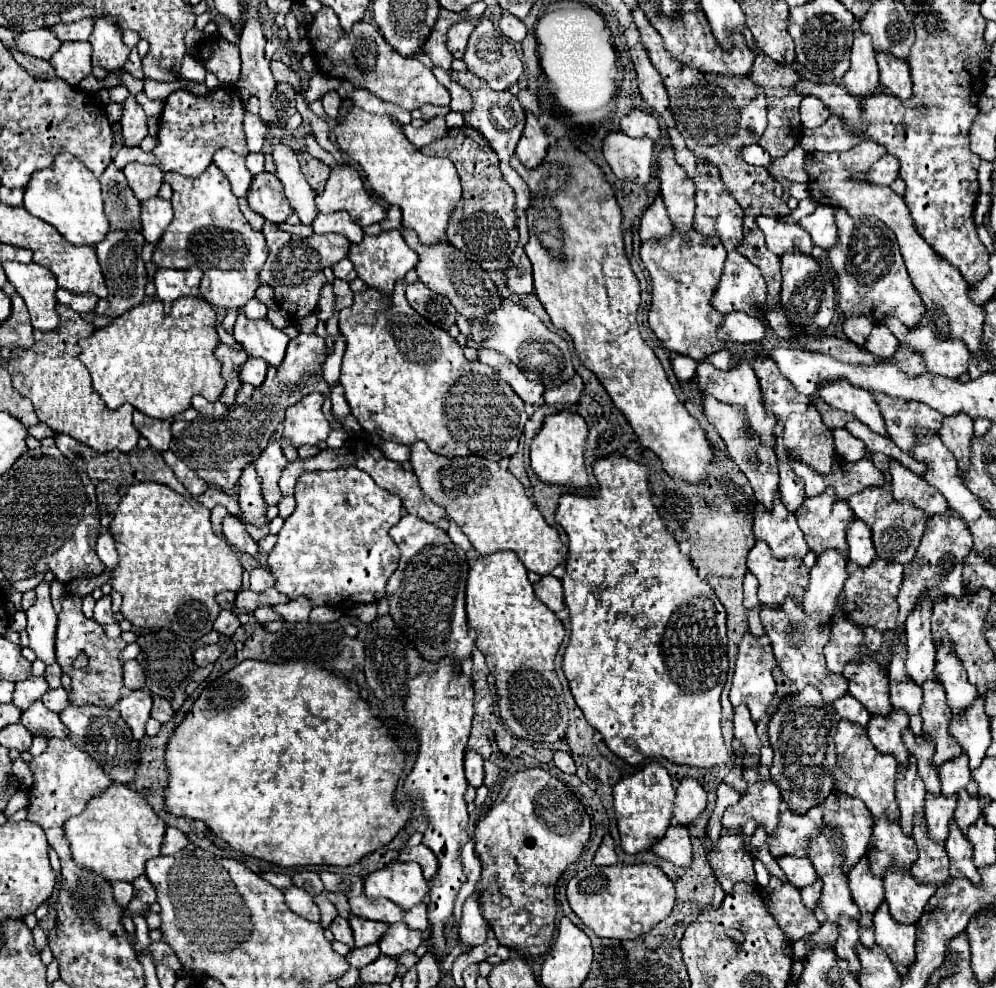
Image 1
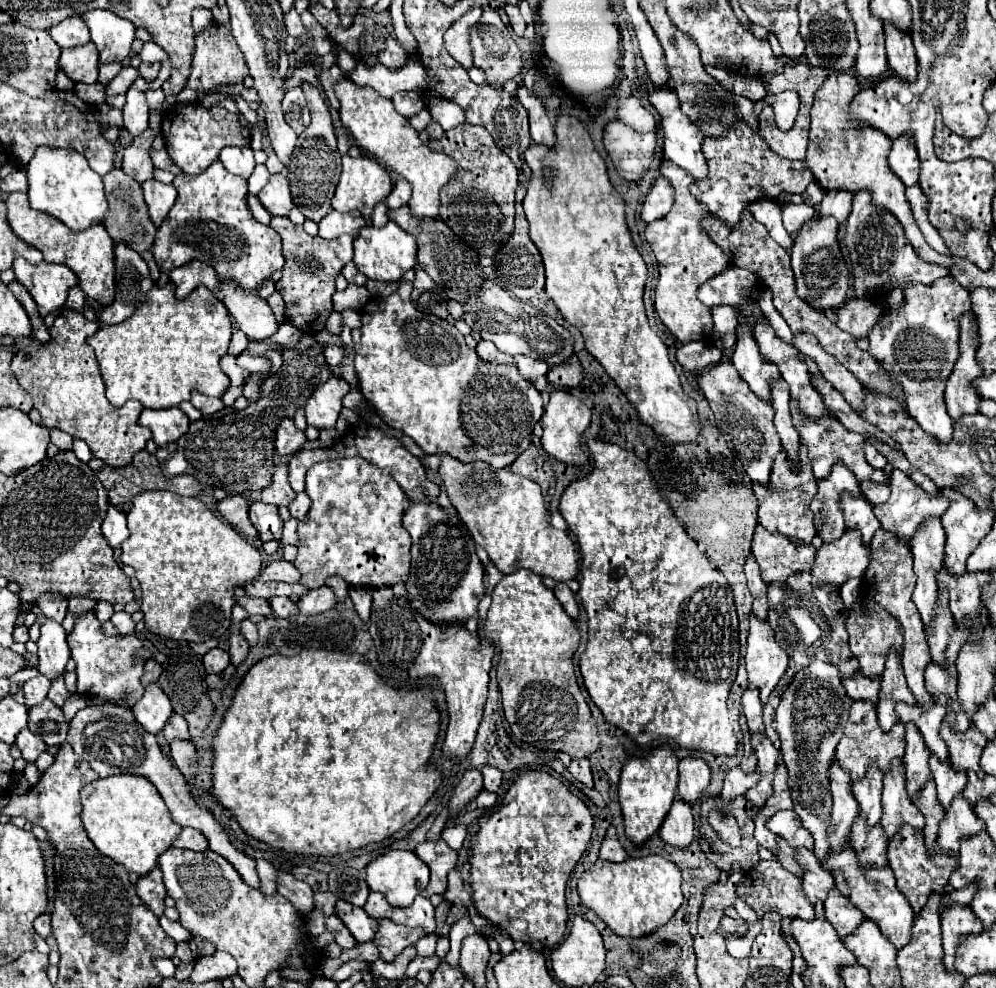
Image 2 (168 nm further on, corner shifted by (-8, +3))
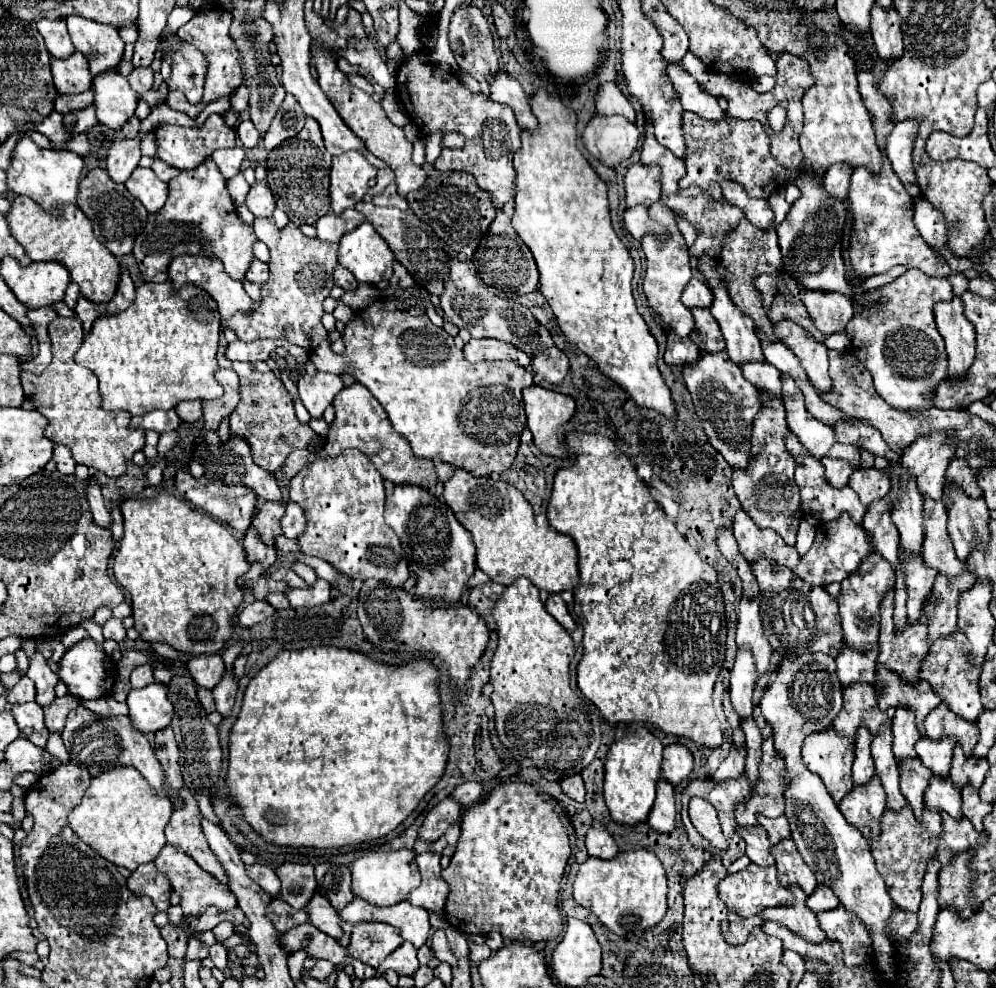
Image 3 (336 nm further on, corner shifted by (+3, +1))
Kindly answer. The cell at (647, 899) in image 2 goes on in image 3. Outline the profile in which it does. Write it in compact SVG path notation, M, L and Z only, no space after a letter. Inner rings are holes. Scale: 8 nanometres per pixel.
M637 849L637 851L621 851L613 859L603 861L597 857L589 857L577 873L573 885L575 901L589 909L599 921L613 931L615 935L629 935L633 931L645 931L655 927L667 911L667 877L661 861L655 853Z

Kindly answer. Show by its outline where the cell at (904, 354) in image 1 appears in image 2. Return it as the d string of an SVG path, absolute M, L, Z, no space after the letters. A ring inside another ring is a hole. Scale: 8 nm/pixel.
M946 275L932 285L910 285L906 289L902 309L882 315L868 335L868 351L874 353L890 377L904 389L908 415L942 445L948 445L954 433L950 415L946 413L942 389L946 387L946 377L950 377L958 361L958 319L968 311L970 293L952 275Z

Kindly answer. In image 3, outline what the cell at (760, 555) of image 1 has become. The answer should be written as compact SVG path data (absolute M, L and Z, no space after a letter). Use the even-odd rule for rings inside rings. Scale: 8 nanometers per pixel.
M739 509L733 519L733 535L739 543L741 555L753 563L759 557L767 557L779 565L795 569L799 563L799 553L795 547L783 543L783 539L771 529L757 529L753 519Z

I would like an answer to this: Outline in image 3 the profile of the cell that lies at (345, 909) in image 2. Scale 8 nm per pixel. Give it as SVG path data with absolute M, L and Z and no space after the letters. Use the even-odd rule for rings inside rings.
M315 893L315 897L311 897L311 903L307 903L305 907L309 921L323 933L339 939L341 937L341 917L337 915L335 907L331 907L331 903L327 903L327 899L323 899L323 895Z

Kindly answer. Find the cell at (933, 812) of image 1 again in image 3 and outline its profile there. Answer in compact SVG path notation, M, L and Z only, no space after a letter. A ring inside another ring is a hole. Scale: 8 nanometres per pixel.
M919 739L915 743L917 757L923 761L925 767L929 767L935 775L947 777L949 775L949 765L951 765L951 755L953 755L955 741L953 739Z

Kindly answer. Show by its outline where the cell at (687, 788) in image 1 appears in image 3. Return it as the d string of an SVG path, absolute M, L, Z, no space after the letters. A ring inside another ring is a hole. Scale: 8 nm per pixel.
M681 743L667 745L665 751L663 751L661 775L671 785L681 785L683 781L687 781L691 771L693 771L693 755L691 755L691 751Z

